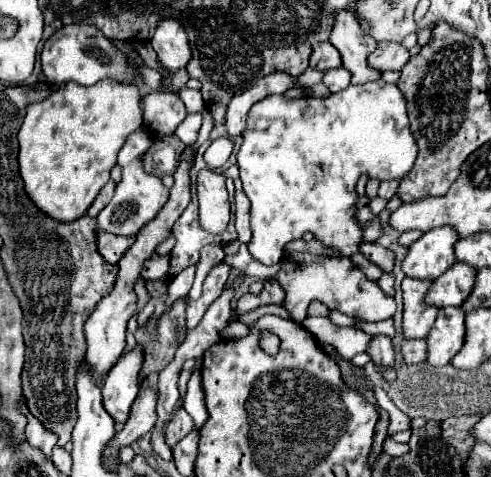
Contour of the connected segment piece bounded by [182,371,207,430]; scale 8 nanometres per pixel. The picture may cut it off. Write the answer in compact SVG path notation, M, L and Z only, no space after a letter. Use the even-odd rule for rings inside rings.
M200 371L192 373L187 384L187 391L182 406L192 417L196 429L201 429L203 423L207 421L207 409L205 409L205 401L203 401Z

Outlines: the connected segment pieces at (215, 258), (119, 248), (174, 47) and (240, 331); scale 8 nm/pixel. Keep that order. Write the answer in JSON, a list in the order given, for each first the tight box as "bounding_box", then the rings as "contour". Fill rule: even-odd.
[{"bounding_box":[189,243,225,299],"contour":[[[217,243],[205,245],[205,249],[201,249],[201,259],[199,259],[199,263],[197,263],[197,277],[195,277],[195,283],[193,283],[191,291],[189,291],[189,299],[199,297],[199,293],[201,293],[201,285],[203,285],[203,281],[205,281],[209,269],[211,269],[213,265],[217,265],[223,257],[225,257],[223,247],[217,245]]]},{"bounding_box":[97,229,135,263],"contour":[[[101,229],[97,231],[97,249],[107,259],[109,263],[117,263],[121,255],[131,247],[135,237],[117,237],[111,233],[103,233]]]},{"bounding_box":[151,19,191,71],"contour":[[[171,19],[161,21],[151,39],[151,45],[161,65],[169,71],[185,69],[187,63],[191,61],[191,47],[187,35],[183,33],[183,27],[177,21]]]},{"bounding_box":[220,321,249,339],"contour":[[[235,321],[229,325],[229,327],[226,327],[221,331],[220,335],[224,339],[238,339],[241,337],[244,337],[248,334],[249,332],[249,327],[240,322],[240,321]]]}]

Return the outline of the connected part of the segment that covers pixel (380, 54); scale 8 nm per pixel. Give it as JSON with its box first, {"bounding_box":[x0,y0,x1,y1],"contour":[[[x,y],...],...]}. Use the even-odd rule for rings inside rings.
{"bounding_box":[369,41,409,71],"contour":[[[395,41],[381,43],[381,49],[377,45],[377,49],[369,55],[369,65],[373,65],[373,69],[379,71],[387,71],[387,69],[399,71],[407,61],[409,61],[409,51]]]}

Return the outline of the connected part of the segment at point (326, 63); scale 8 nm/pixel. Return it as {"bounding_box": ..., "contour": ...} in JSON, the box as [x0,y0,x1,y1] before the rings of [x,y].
{"bounding_box":[309,43,341,71],"contour":[[[319,43],[319,45],[315,45],[315,53],[311,55],[309,67],[317,69],[317,71],[329,71],[329,69],[341,67],[339,51],[331,43]]]}

